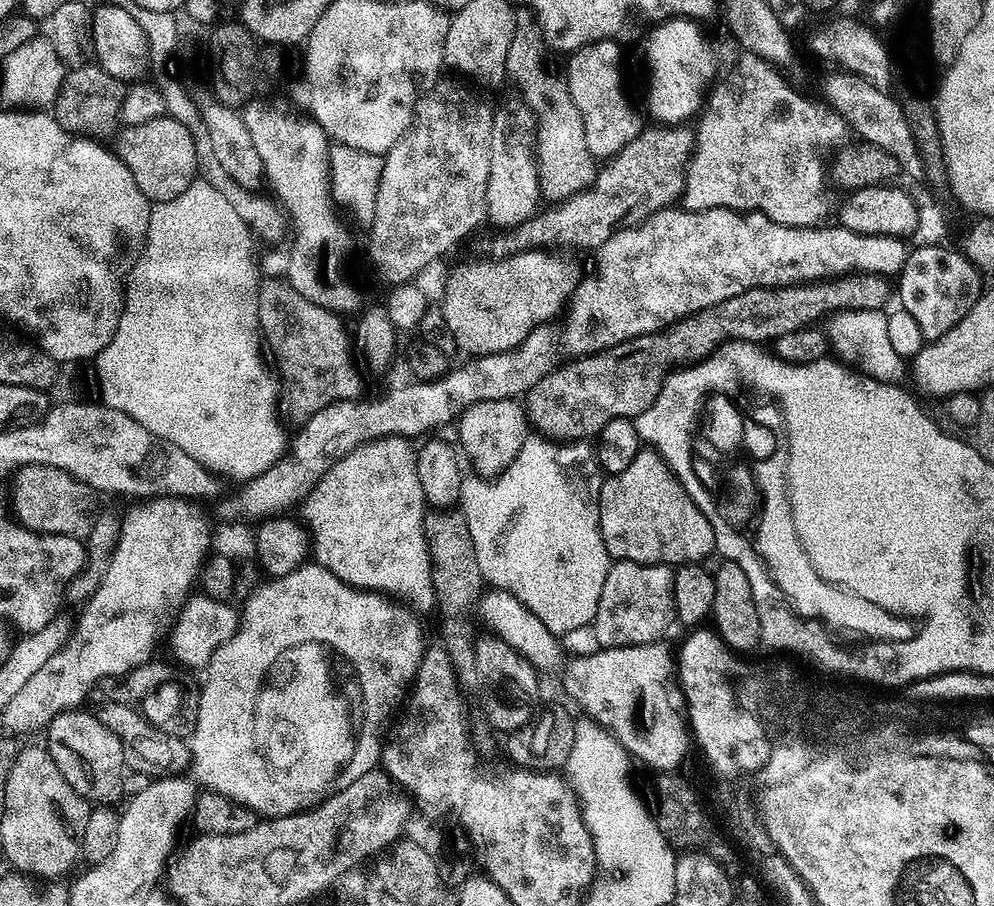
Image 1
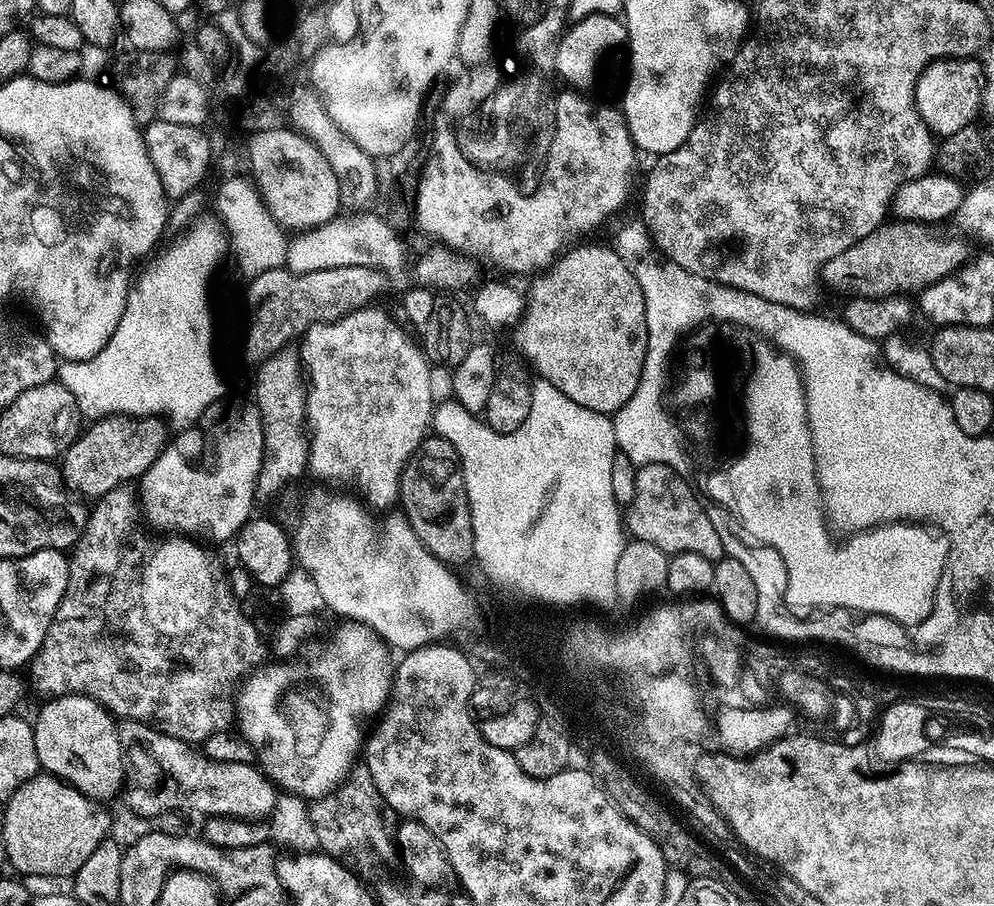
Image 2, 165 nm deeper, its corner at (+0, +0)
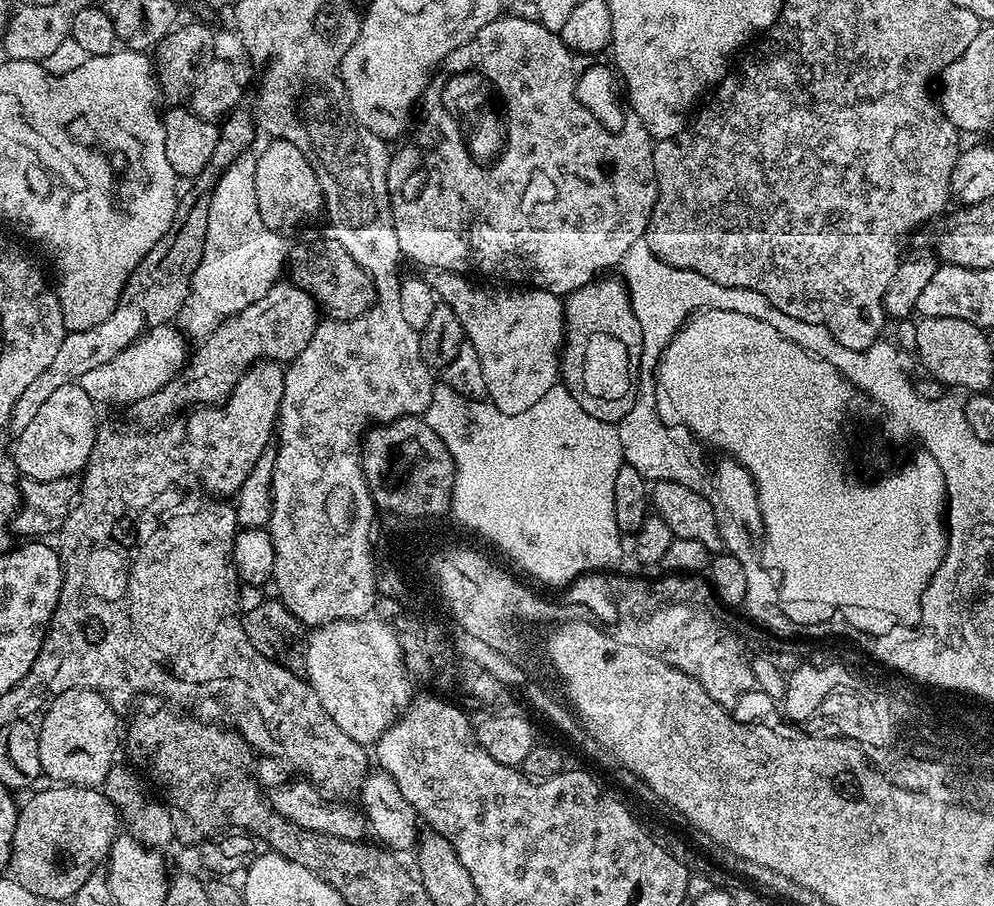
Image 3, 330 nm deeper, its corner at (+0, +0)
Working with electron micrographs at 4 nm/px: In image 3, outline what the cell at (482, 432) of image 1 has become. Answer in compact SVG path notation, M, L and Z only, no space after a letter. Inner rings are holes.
M432 270L426 279L432 288L437 301L450 310L458 318L462 326L467 343L478 350L478 362L482 362L482 375L485 379L485 393L487 399L504 416L522 414L546 394L546 390L557 387L558 382L550 382L550 358L560 360L560 353L564 347L564 306L561 297L547 290L538 290L527 286L492 286L496 288L479 288L471 284L467 275L446 270Z

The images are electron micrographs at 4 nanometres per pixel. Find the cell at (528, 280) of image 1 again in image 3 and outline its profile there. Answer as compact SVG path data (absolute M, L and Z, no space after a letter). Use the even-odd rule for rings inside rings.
M597 278L578 290L568 293L564 306L564 347L560 353L562 386L594 418L607 424L616 424L630 410L640 391L640 359L643 350L643 332L635 317L631 296L620 278Z

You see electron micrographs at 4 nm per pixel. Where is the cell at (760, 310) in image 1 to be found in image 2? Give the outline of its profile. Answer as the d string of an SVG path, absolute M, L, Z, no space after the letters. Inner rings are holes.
M893 219L880 224L870 230L866 238L854 242L854 246L842 250L824 264L823 283L825 280L834 291L845 292L845 297L848 298L919 294L934 282L956 271L966 260L963 239L939 240L931 231L931 227L914 221Z

